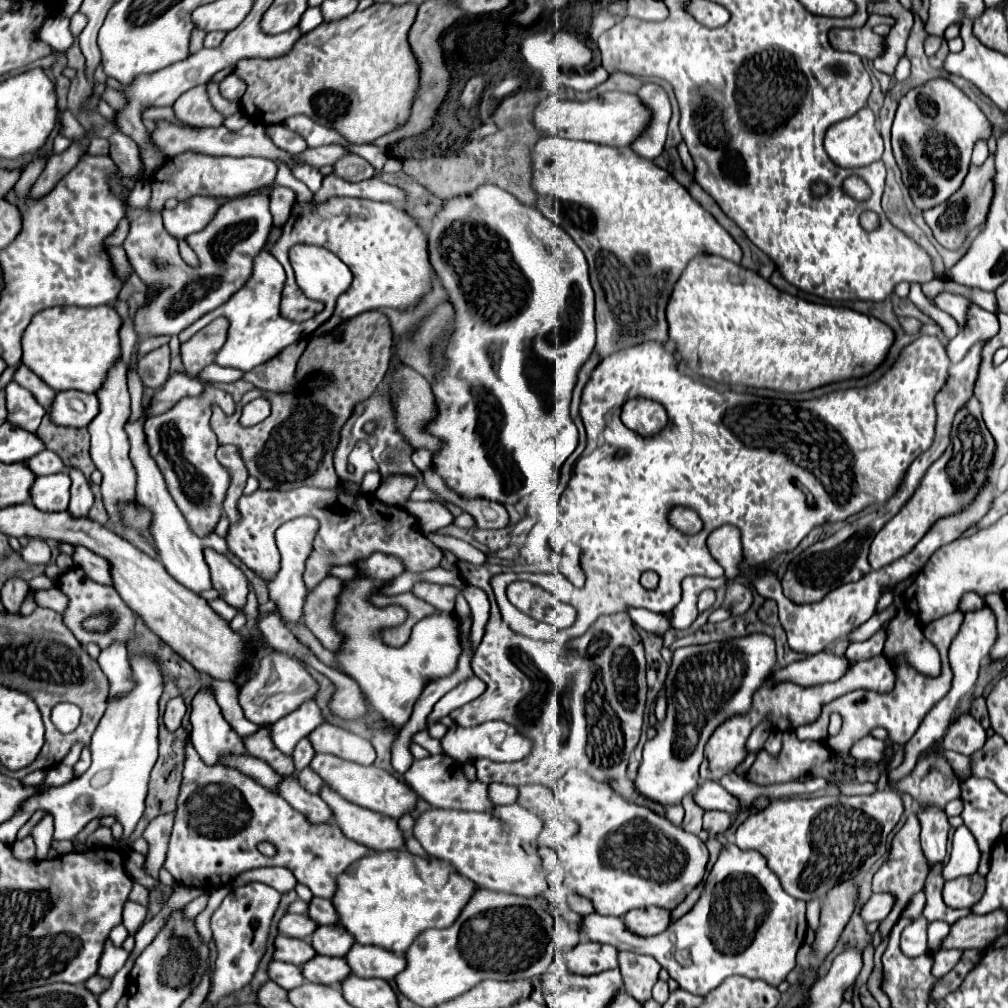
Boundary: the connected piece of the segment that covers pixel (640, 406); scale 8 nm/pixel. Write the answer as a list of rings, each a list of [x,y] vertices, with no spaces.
[[[646,398],[628,400],[622,406],[620,418],[630,430],[638,432],[640,436],[652,436],[668,424],[664,406],[654,400],[646,400]]]

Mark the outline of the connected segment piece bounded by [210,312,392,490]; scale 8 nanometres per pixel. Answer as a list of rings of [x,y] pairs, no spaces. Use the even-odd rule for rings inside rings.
[[[364,312],[342,322],[330,334],[310,338],[298,362],[298,378],[304,380],[308,374],[322,370],[332,374],[334,382],[326,388],[312,392],[296,390],[286,396],[252,390],[236,404],[236,412],[232,416],[214,408],[210,424],[218,436],[218,444],[232,444],[238,448],[248,474],[258,480],[260,490],[292,490],[300,488],[300,484],[334,488],[338,484],[338,476],[332,468],[332,448],[336,448],[340,428],[350,416],[354,404],[370,398],[376,386],[384,380],[390,368],[390,346],[392,328],[388,318],[380,312]],[[334,334],[342,334],[342,340],[336,342]],[[260,396],[270,400],[272,414],[252,428],[242,428],[238,424],[242,406]]]

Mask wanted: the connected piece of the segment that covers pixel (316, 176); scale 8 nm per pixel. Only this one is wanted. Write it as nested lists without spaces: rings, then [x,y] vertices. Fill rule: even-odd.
[[[300,166],[300,168],[292,168],[292,174],[298,180],[302,180],[312,192],[318,192],[320,186],[322,186],[322,174],[318,172],[318,168],[304,168],[304,166]]]

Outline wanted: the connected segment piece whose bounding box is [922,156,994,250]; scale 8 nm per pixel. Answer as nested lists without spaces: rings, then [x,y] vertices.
[[[990,156],[984,166],[972,166],[968,176],[964,178],[964,184],[958,188],[958,192],[954,196],[950,196],[948,202],[936,206],[936,208],[930,208],[926,210],[922,216],[924,216],[924,222],[930,226],[934,238],[938,240],[938,244],[942,244],[944,248],[948,250],[954,250],[954,248],[960,248],[966,234],[984,224],[984,216],[988,212],[988,204],[992,202],[992,172],[994,172],[994,156]]]

